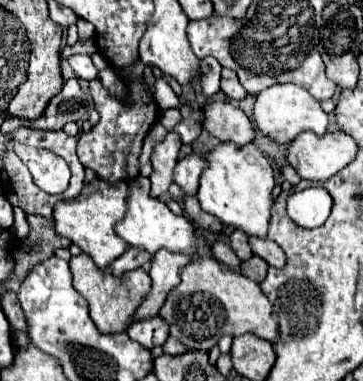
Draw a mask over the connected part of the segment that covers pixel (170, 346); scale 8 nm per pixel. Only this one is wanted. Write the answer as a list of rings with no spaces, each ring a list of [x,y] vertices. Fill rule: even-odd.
[[[168,337],[166,339],[166,343],[162,345],[162,351],[164,353],[168,353],[168,355],[172,355],[172,357],[176,357],[176,355],[182,355],[182,353],[188,353],[188,351],[192,351],[190,347],[186,347],[184,343],[180,343],[176,337]]]

